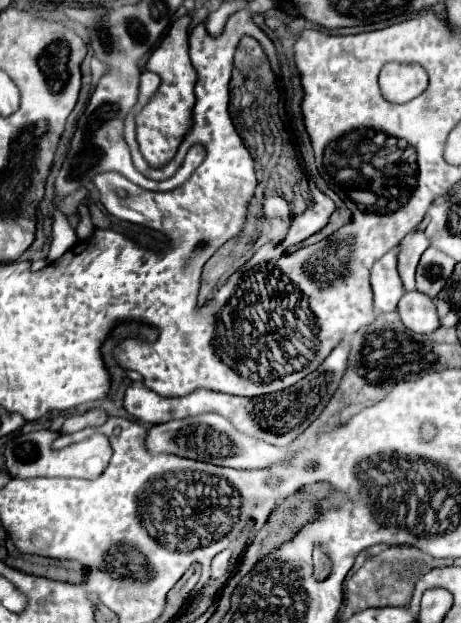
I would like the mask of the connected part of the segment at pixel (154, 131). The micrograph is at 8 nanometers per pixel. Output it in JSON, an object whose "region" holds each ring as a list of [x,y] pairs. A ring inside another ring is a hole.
{"region":[[[190,16],[178,18],[170,26],[164,40],[152,50],[146,62],[146,70],[158,74],[162,78],[162,84],[158,92],[148,100],[148,104],[140,110],[140,114],[136,114],[136,136],[138,136],[142,156],[154,168],[164,166],[174,158],[182,138],[190,132],[192,126],[196,70],[188,58],[188,24],[190,24]]]}

